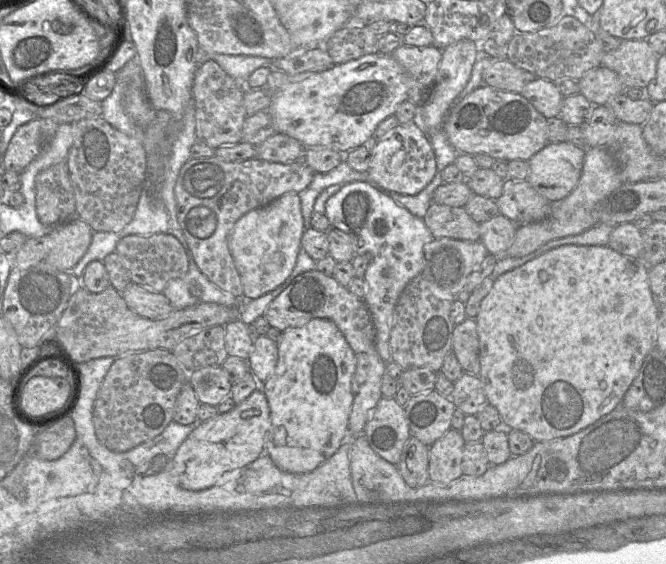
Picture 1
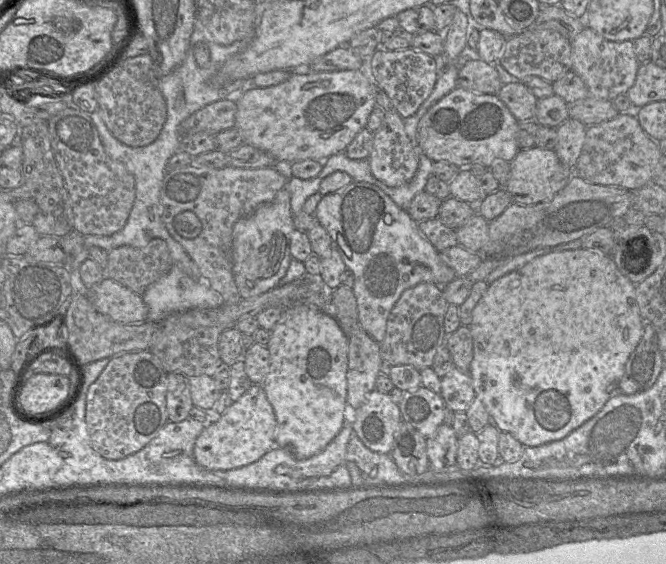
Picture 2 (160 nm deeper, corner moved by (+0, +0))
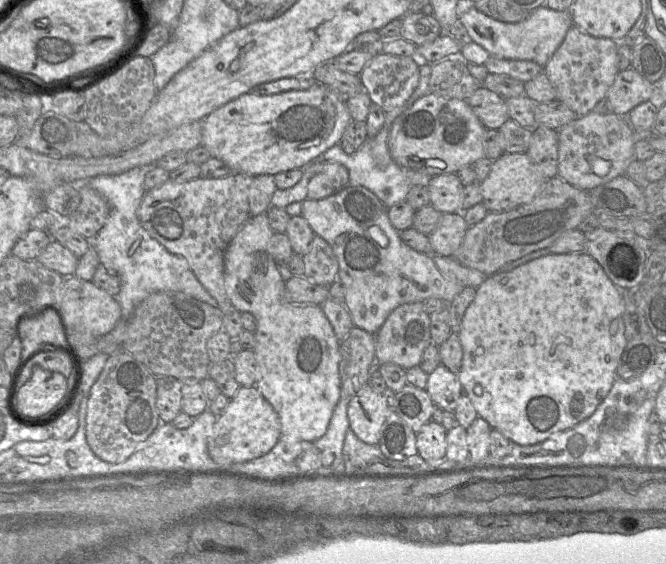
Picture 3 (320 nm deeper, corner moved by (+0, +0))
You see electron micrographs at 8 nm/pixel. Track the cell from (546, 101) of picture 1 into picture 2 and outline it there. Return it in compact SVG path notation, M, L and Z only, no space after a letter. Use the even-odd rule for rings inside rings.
M521 81L504 84L497 96L518 121L535 119L537 98Z

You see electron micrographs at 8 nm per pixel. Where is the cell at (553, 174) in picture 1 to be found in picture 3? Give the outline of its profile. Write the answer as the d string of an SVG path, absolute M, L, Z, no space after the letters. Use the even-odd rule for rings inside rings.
M526 153L503 154L494 160L486 179L480 182L482 203L488 212L506 212L530 202L548 180L538 172Z

